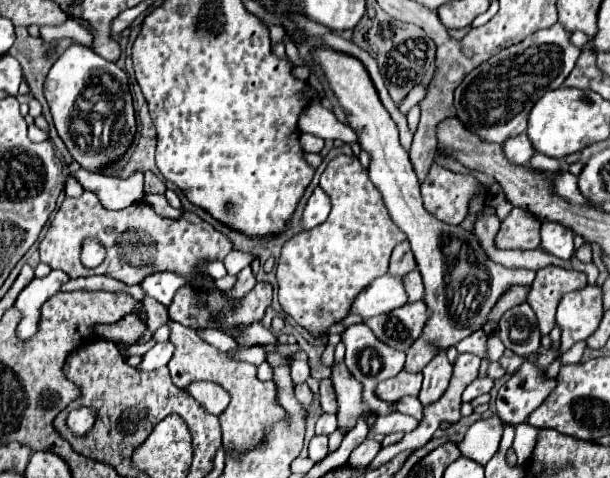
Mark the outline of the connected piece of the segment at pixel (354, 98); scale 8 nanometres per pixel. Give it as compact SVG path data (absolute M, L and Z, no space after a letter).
M314 50L314 64L324 70L324 76L334 90L340 106L348 116L348 126L358 134L362 150L368 150L372 156L370 180L384 196L386 208L390 210L396 226L406 232L408 242L412 244L418 270L424 278L426 296L424 302L430 308L430 318L420 334L420 338L406 352L406 370L420 372L440 350L456 346L458 340L464 340L470 332L480 330L488 322L488 314L494 308L500 294L512 282L532 282L536 272L524 268L504 268L492 262L476 236L462 226L450 226L438 222L432 214L426 214L420 196L420 184L414 174L408 152L398 140L398 128L392 122L390 114L382 106L378 92L364 68L364 64L348 54L336 50Z

